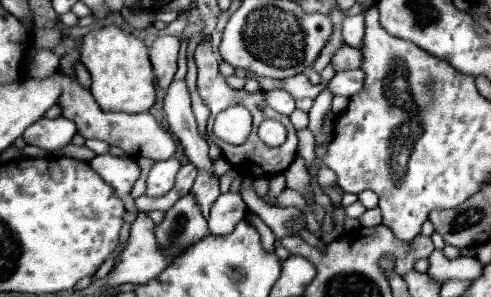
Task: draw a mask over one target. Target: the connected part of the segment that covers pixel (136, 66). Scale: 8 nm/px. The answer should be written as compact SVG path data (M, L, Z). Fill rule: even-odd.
M103 26L87 32L79 44L81 62L91 74L91 94L101 108L115 112L147 112L155 102L155 76L149 50L143 40L117 26Z

